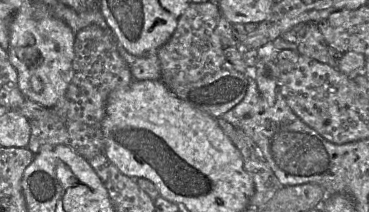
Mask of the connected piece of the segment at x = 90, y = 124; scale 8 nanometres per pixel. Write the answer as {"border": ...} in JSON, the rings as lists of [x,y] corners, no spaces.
{"border":[[[89,25],[75,35],[72,78],[60,102],[48,108],[47,116],[30,120],[28,148],[37,154],[43,147],[66,145],[90,160],[104,154],[102,121],[109,95],[133,81],[131,70],[119,54],[117,40],[111,29]]]}

